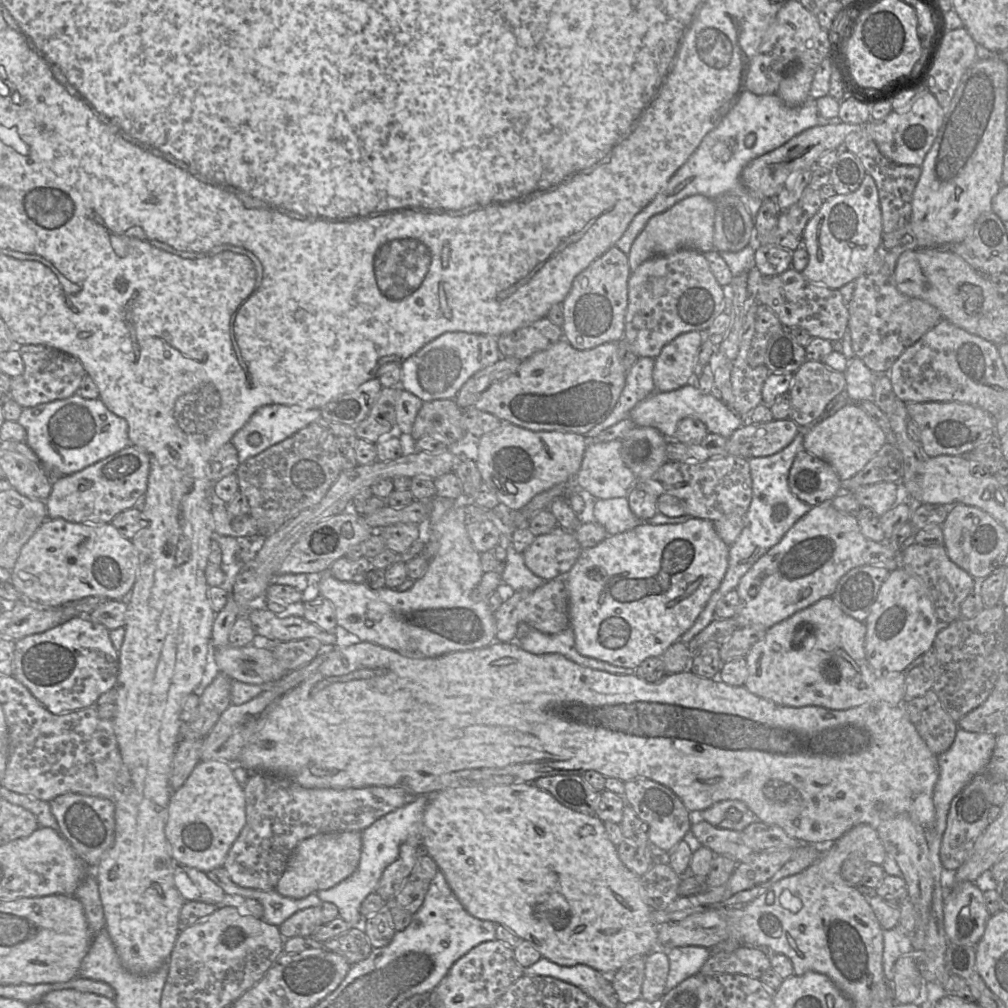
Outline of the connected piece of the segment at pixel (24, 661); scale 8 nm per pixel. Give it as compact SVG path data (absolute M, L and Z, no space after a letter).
M72 617L42 633L25 636L15 641L12 677L29 689L47 710L57 715L94 706L99 696L116 686L119 653L109 637L109 630L91 622L87 617Z

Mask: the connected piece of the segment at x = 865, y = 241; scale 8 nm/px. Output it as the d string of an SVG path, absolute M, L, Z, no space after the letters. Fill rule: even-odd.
M868 173L860 187L851 194L836 194L823 201L818 212L808 221L803 233L803 247L808 252L808 264L801 272L809 281L831 289L840 289L860 277L868 267L882 240L882 213L878 189Z

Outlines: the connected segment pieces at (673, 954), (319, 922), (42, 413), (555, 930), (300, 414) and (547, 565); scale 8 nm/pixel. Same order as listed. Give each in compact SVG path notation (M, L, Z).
M697 946L677 947L667 951L669 973L665 986L668 993L680 983L698 974L703 964L710 958L707 948Z
M329 902L300 910L285 920L278 928L281 936L288 939L294 936L309 937L313 932L339 917L338 908Z
M75 393L66 398L23 408L17 422L26 431L26 443L38 456L47 474L53 480L59 475L78 472L130 444L127 421L110 411L100 398L87 399Z
M516 781L508 785L461 785L438 791L432 795L424 811L420 847L422 852L436 862L452 892L470 915L507 927L522 940L530 942L543 958L558 965L587 965L611 976L633 958L646 957L658 948L657 925L652 920L653 910L642 899L640 877L621 862L617 847L610 841L604 823L596 815L588 815L562 805L534 783Z
M270 404L258 408L231 439L237 449L239 462L245 462L247 459L294 435L320 417L321 411L319 408L302 408L282 404Z
M558 525L549 533L537 535L522 554L526 566L548 581L564 578L577 561L581 550L575 532Z

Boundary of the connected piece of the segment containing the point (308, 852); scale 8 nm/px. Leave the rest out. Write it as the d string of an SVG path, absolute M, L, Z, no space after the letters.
M360 831L321 833L302 840L291 853L276 891L284 897L303 899L330 889L348 878L358 867L362 849Z

